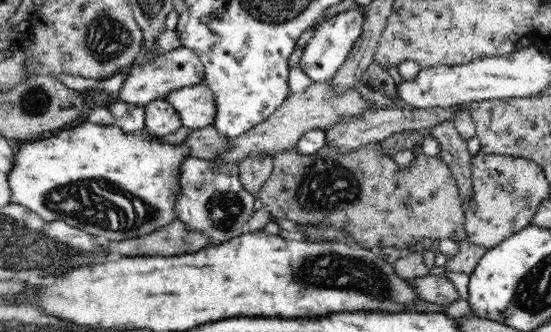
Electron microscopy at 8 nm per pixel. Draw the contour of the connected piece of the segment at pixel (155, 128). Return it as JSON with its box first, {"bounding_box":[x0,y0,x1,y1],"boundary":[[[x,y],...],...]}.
{"bounding_box":[143,99,181,136],"boundary":[[[156,99],[143,105],[145,108],[145,129],[150,134],[166,136],[176,132],[181,123],[180,115],[175,108],[165,99]]]}

